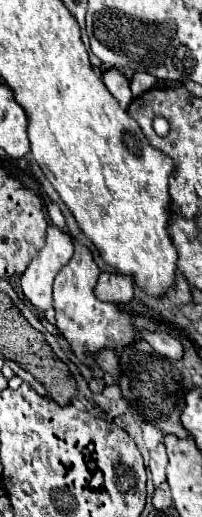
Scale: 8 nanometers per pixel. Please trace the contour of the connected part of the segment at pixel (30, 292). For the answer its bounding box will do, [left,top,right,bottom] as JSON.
[20,225,74,311]

